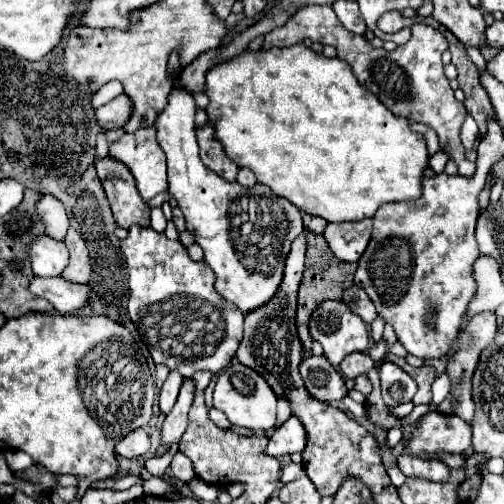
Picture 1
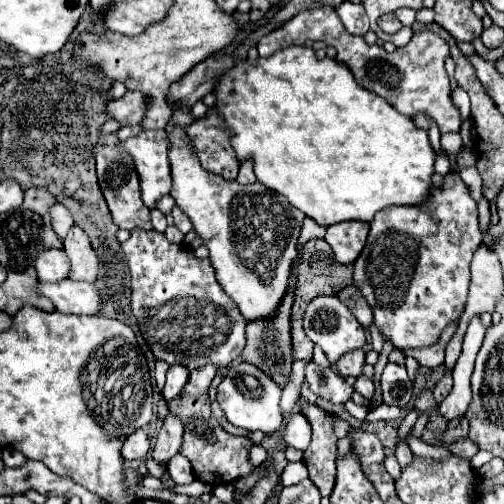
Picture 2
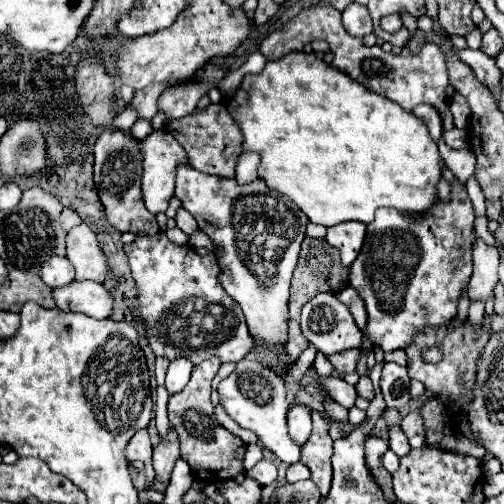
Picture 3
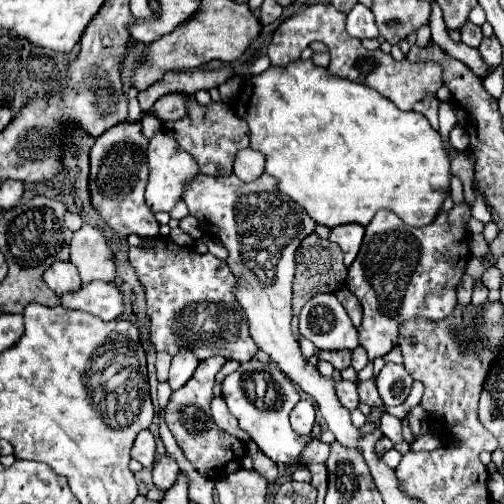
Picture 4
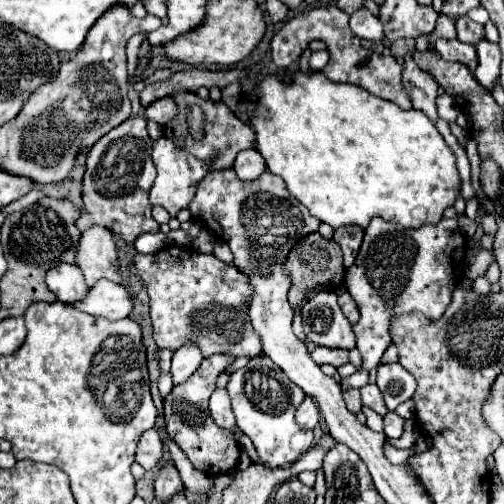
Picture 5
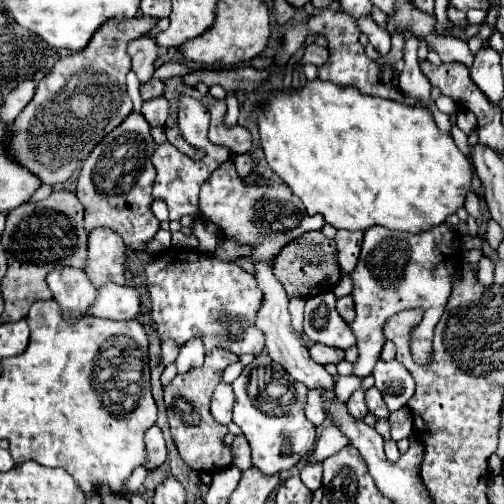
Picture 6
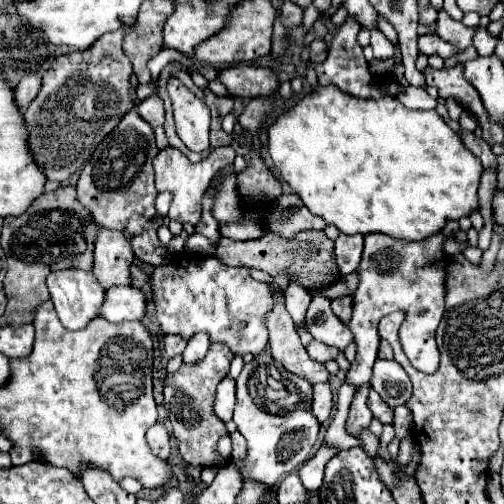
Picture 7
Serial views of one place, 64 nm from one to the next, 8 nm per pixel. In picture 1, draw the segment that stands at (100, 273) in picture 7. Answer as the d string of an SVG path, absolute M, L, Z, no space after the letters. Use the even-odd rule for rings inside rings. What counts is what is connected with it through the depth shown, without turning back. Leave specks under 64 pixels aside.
M70 228L64 242L70 250L70 264L62 272L62 278L70 280L70 282L88 282L88 278L90 278L90 256L88 256L88 248L86 248L82 236L74 228Z

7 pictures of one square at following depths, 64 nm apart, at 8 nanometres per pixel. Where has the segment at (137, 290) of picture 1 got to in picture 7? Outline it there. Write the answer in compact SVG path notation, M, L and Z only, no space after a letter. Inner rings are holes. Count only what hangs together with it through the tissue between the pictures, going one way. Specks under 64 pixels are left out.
M172 254L168 264L156 266L150 284L152 284L152 294L154 294L154 306L156 306L156 318L160 322L162 334L176 334L188 340L196 332L206 332L210 336L210 342L220 342L226 344L234 354L244 356L252 352L254 356L260 354L266 344L268 344L268 330L264 324L264 312L272 308L272 292L268 284L262 284L254 280L248 274L248 268L242 266L226 266L214 256L204 256L204 254L190 254L188 264L182 264L182 254Z

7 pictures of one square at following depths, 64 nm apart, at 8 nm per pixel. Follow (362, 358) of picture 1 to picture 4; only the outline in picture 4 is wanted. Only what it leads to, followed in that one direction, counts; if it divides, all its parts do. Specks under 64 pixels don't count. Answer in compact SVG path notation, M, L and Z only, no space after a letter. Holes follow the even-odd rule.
M336 350L336 352L318 352L318 358L328 360L336 370L346 370L352 364L352 350Z

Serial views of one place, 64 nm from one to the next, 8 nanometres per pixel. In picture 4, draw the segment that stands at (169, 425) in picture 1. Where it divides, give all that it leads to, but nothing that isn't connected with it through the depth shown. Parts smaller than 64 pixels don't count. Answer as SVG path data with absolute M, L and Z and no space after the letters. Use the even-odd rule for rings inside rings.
M164 454L164 456L158 456L154 468L152 468L152 474L154 474L154 484L160 488L160 490L166 490L174 484L176 476L178 476L178 462L170 456L170 454Z

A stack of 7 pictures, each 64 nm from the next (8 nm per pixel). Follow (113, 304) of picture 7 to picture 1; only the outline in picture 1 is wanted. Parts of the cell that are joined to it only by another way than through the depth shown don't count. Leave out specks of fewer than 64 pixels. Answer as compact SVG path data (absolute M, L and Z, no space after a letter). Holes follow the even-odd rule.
M34 276L30 280L28 290L34 296L46 298L60 314L70 314L74 310L80 310L88 302L86 284L74 284L60 276L54 276L54 278Z

